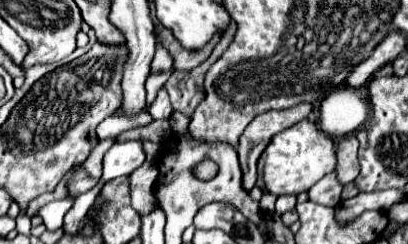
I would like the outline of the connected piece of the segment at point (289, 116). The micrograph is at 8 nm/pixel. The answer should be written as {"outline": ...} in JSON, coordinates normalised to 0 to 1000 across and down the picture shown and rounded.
{"outline":[[[738,422],[738,430],[699,447],[699,455],[640,463],[640,471],[630,471],[630,488],[620,488],[605,512],[596,553],[586,561],[586,611],[596,611],[596,594],[605,602],[605,586],[620,586],[610,627],[605,627],[605,660],[596,676],[600,684],[600,709],[596,709],[600,783],[615,783],[625,766],[625,742],[630,742],[630,652],[640,643],[640,627],[659,594],[664,561],[674,545],[699,537],[708,512],[723,512],[723,504],[752,488],[757,463],[762,463],[762,430],[757,422]]]}

